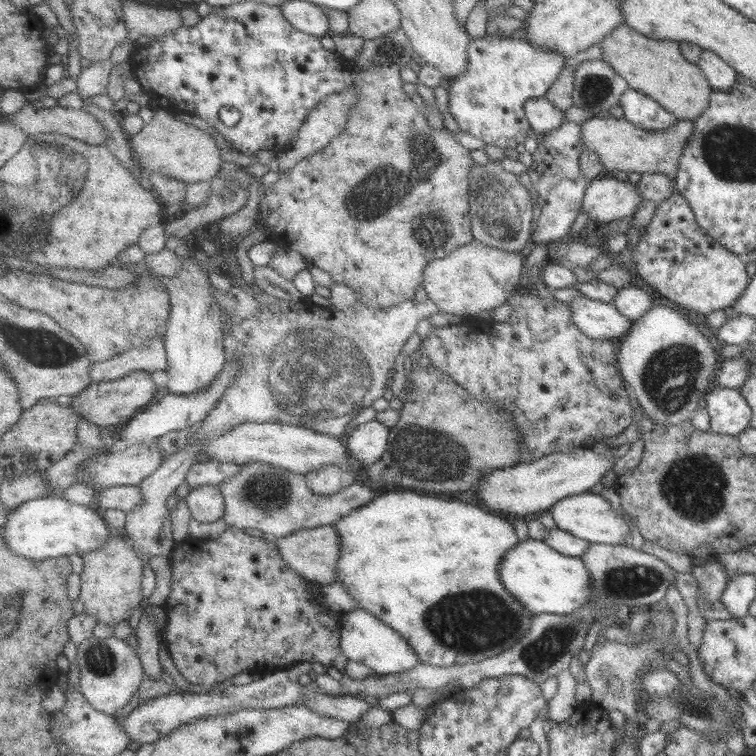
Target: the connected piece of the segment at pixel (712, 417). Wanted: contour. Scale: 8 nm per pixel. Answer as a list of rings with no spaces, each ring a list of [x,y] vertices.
[[[710,388],[705,404],[711,433],[736,437],[750,426],[751,408],[735,388]]]

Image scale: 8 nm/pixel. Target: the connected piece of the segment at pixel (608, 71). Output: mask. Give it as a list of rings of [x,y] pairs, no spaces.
[[[599,59],[582,61],[572,72],[572,105],[603,118],[617,105],[628,87],[606,62]]]

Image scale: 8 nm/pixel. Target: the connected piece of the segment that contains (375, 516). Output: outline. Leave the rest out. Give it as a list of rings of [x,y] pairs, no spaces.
[[[389,492],[379,498],[375,497],[365,507],[351,511],[349,516],[338,520],[334,527],[338,529],[339,536],[342,539],[342,554],[338,560],[338,582],[346,585],[347,592],[354,598],[357,607],[371,612],[377,618],[386,622],[391,628],[394,628],[403,638],[409,641],[409,644],[417,651],[421,662],[433,666],[453,666],[454,664],[476,663],[480,660],[498,655],[505,651],[513,643],[528,631],[531,615],[527,609],[517,602],[506,590],[499,577],[499,564],[495,564],[503,552],[513,548],[519,541],[513,533],[512,517],[507,517],[501,512],[493,512],[485,506],[469,506],[461,504],[455,500],[443,500],[435,496],[423,496],[415,492]]]

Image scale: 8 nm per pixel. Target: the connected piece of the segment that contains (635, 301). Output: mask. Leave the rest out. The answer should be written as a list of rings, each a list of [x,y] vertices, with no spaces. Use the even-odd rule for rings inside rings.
[[[634,281],[625,288],[617,289],[611,303],[617,312],[634,322],[653,306],[650,293],[650,289]]]

